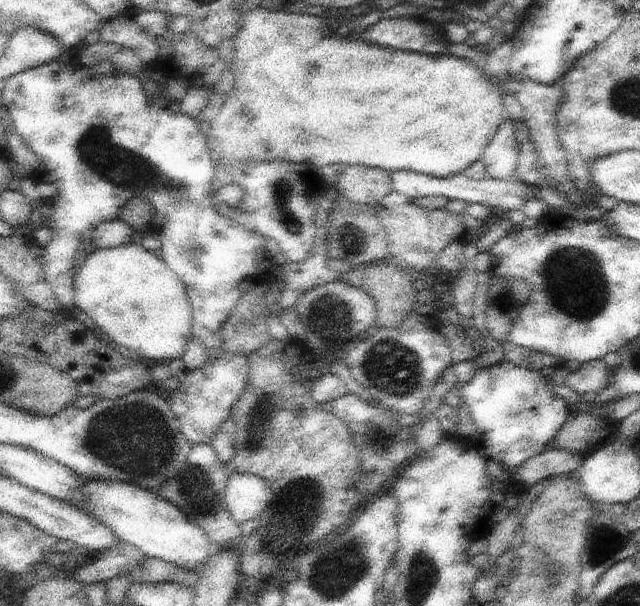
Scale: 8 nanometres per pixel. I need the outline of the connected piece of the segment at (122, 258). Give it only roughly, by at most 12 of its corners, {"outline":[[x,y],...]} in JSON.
{"outline":[[141,244],[95,249],[77,313],[149,364],[185,355],[187,289]]}

